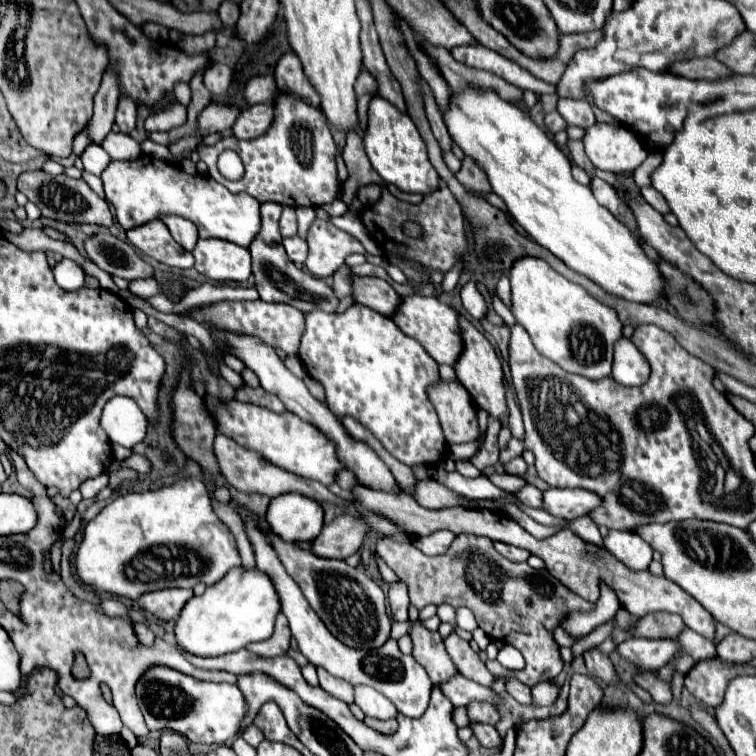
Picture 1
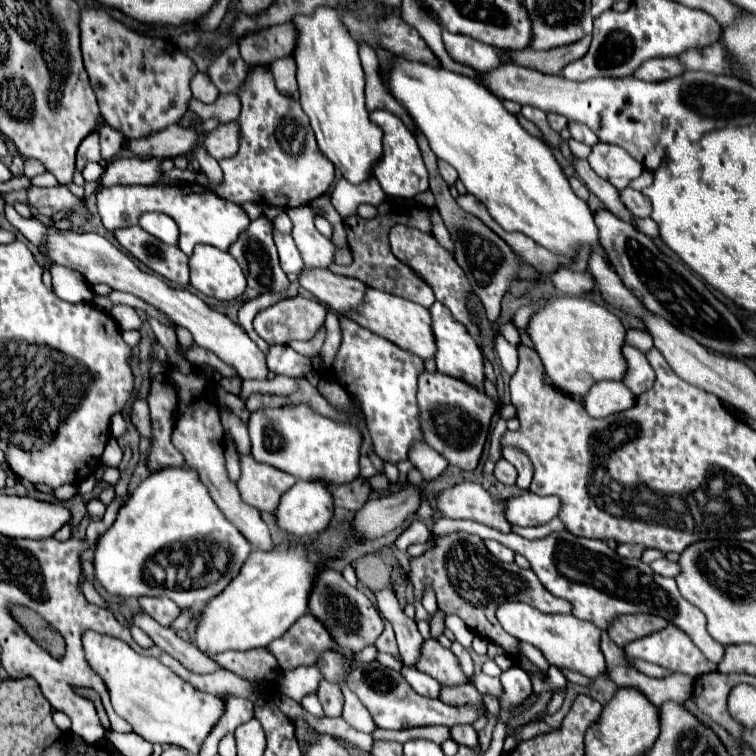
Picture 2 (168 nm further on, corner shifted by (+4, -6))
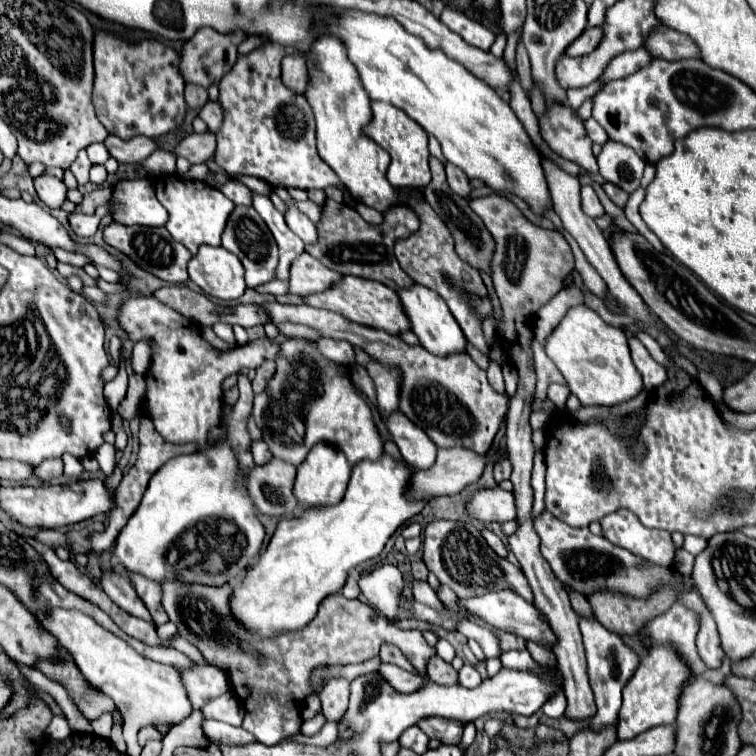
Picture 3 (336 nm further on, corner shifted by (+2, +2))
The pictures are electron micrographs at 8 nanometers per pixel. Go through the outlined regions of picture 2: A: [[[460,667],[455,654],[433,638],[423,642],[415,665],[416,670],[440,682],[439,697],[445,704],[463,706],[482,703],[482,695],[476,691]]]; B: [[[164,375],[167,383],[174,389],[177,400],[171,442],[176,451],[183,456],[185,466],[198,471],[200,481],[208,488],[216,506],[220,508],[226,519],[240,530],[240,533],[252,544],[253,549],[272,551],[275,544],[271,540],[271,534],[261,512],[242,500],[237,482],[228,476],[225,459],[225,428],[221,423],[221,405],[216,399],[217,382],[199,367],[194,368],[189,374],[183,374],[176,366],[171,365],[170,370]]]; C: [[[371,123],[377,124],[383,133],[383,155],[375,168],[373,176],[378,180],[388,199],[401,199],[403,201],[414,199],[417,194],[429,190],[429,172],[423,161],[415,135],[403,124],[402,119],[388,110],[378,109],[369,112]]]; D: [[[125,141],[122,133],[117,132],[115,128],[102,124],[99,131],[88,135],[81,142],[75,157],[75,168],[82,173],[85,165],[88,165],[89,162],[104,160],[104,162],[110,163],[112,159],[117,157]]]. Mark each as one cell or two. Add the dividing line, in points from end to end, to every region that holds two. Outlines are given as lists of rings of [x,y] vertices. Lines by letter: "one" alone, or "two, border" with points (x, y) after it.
A: two, border (468, 682), (454, 684), (441, 685)
B: one
C: one
D: two, border (99, 131), (98, 143), (101, 159)

